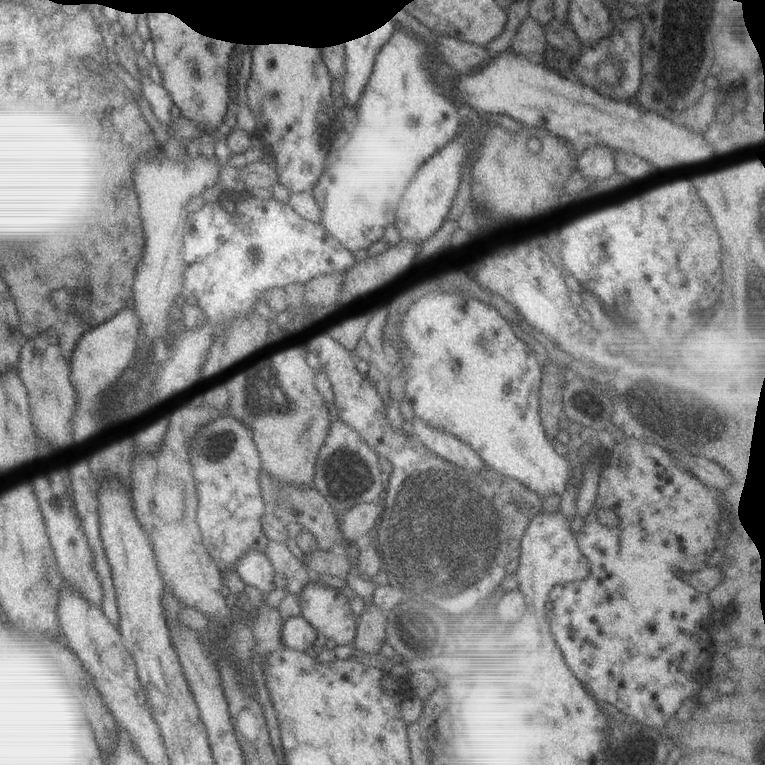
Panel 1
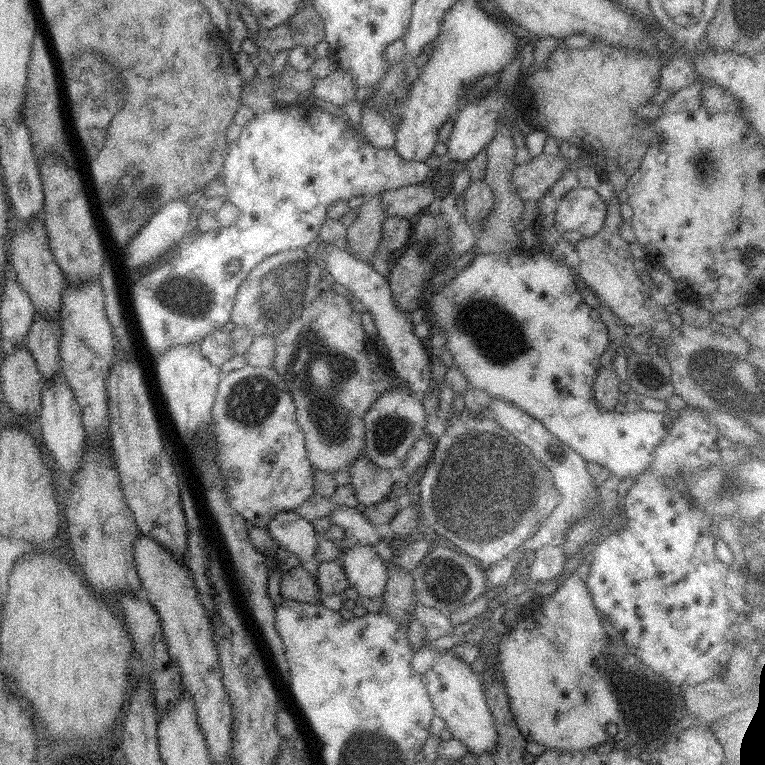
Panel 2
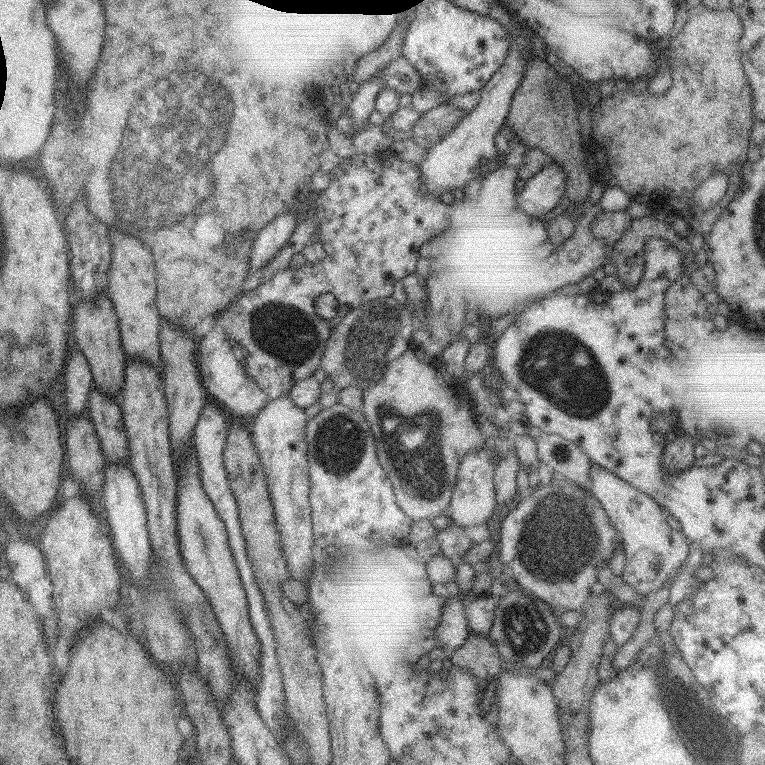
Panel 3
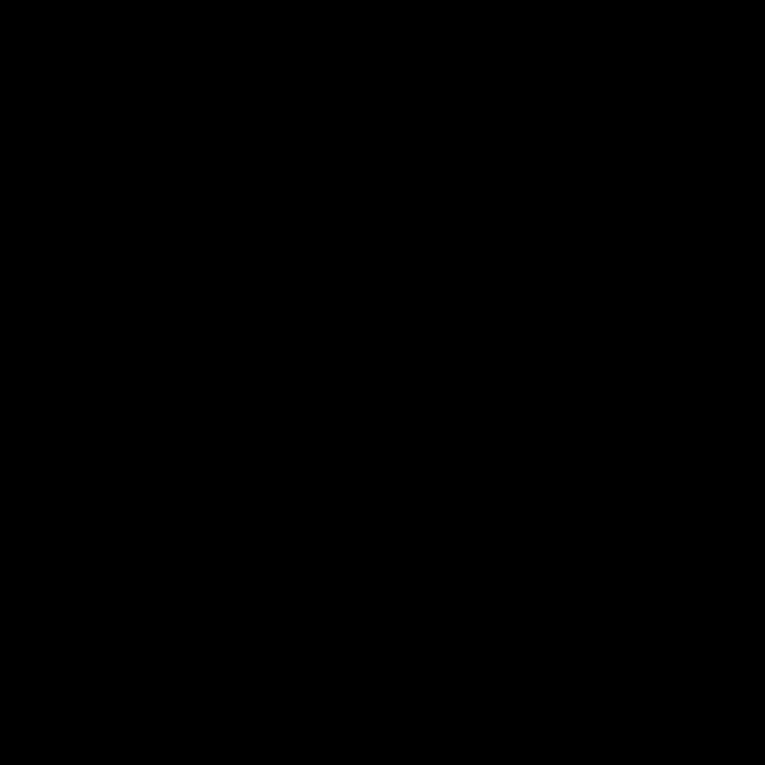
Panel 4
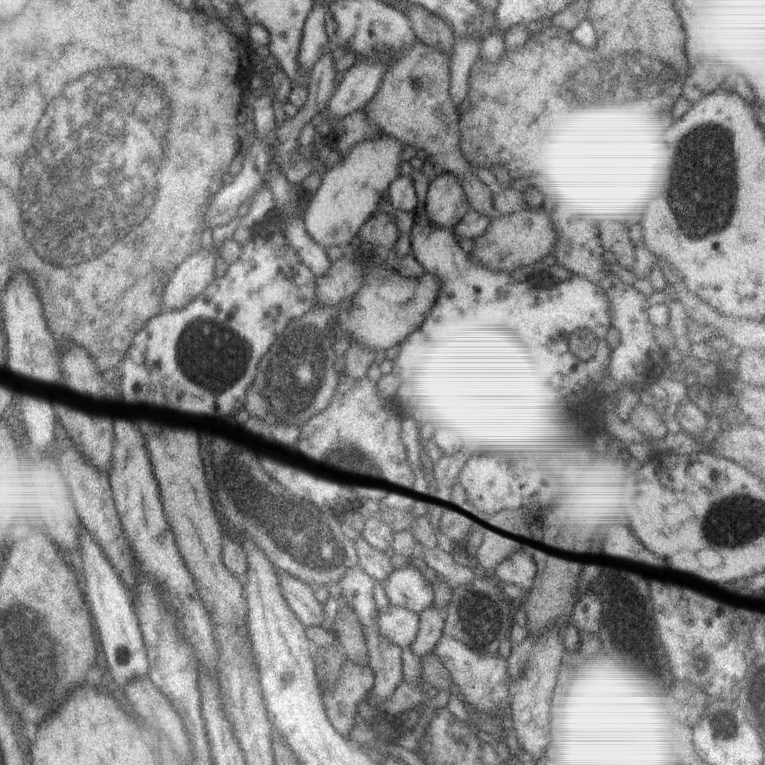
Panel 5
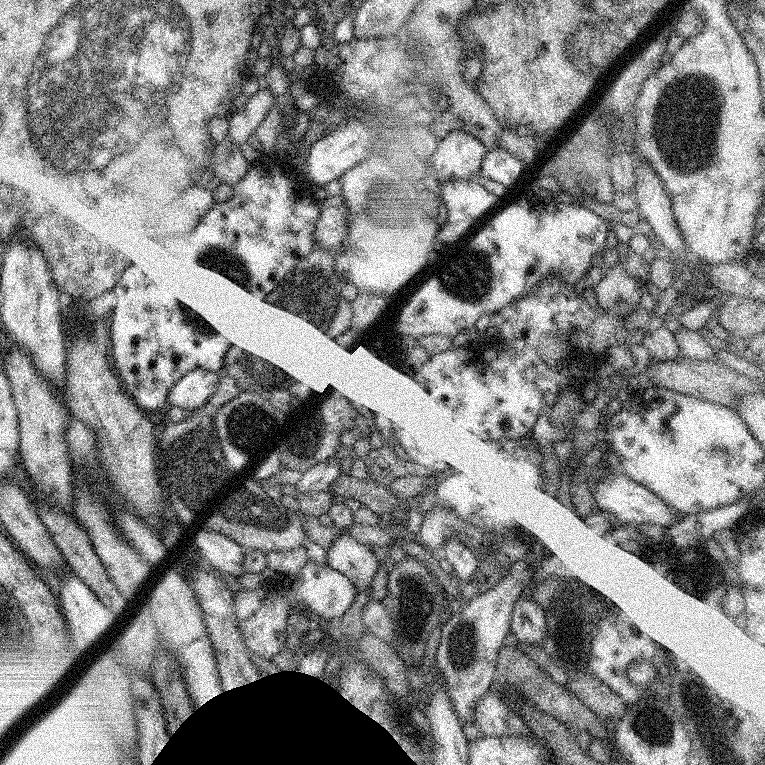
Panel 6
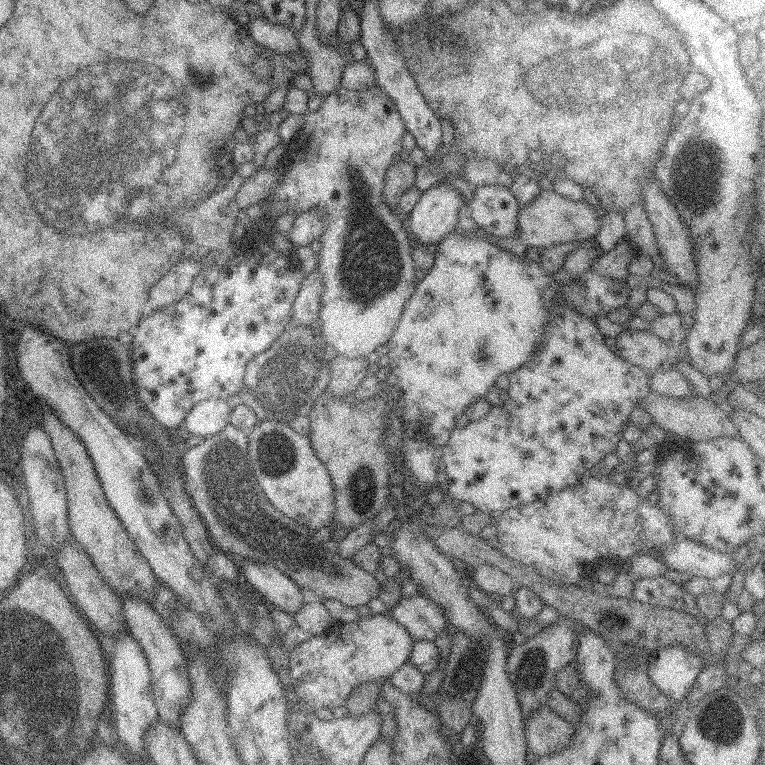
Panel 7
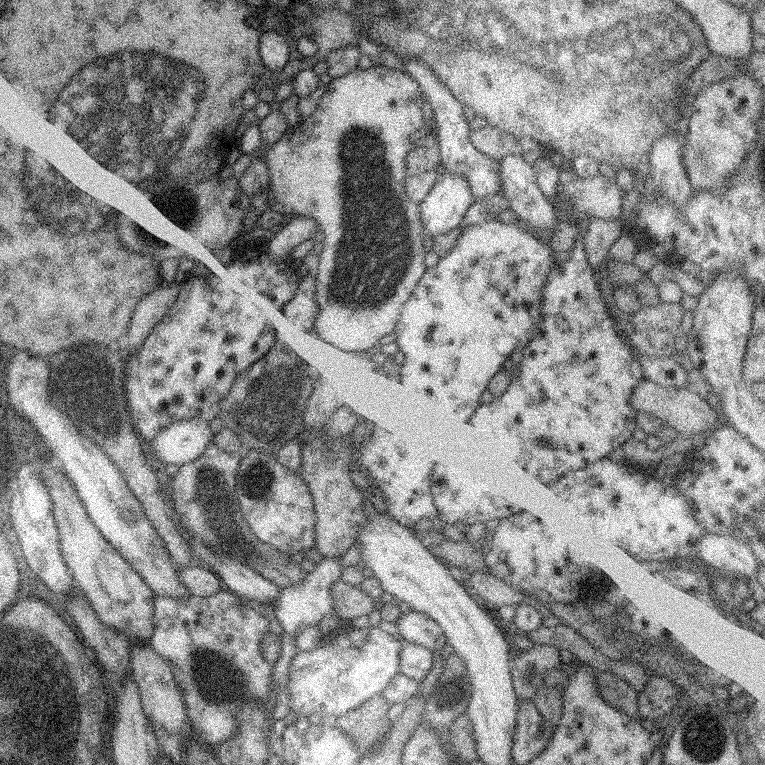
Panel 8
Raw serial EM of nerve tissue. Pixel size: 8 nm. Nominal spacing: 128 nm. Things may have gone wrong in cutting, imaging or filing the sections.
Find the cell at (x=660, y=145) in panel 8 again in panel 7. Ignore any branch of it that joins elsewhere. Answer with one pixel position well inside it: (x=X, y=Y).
(x=674, y=241)

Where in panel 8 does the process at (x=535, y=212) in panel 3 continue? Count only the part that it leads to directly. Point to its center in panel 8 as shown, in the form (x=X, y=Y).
(x=443, y=208)

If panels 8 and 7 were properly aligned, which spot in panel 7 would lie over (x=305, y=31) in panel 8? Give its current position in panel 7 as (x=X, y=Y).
(x=291, y=50)

